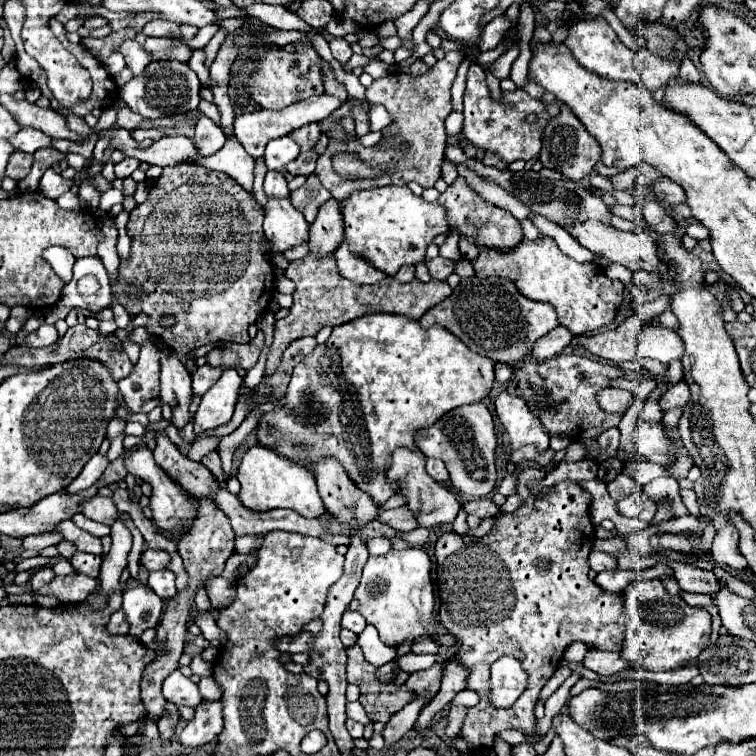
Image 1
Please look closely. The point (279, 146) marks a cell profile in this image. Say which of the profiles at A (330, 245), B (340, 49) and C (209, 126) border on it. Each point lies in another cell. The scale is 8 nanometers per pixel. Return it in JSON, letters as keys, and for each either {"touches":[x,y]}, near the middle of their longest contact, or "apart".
{"A":"apart","B":"apart","C":"apart"}

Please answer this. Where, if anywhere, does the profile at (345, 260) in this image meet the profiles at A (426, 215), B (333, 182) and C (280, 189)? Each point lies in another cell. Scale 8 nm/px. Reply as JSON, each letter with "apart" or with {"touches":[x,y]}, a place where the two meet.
{"A":{"touches":[363,259]},"B":"apart","C":"apart"}

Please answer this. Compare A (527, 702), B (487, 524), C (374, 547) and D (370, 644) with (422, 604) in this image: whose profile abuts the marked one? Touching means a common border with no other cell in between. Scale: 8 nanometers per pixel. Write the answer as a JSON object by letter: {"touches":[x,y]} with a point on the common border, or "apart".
{"A":{"touches":[434,584]},"B":"apart","C":{"touches":[382,554]},"D":{"touches":[380,638]}}

